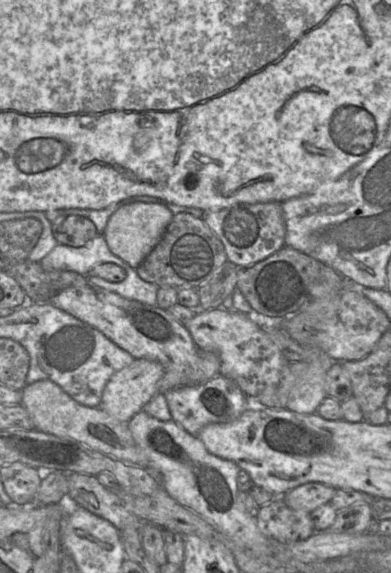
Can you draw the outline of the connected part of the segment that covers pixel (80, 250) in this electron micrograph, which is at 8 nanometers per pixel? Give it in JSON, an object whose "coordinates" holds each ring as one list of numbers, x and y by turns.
{"coordinates":[[97,235,82,247,71,247,57,244,41,261,41,267,46,271,72,271,85,277,97,265,113,263,126,272,127,263,114,255,103,235]]}

